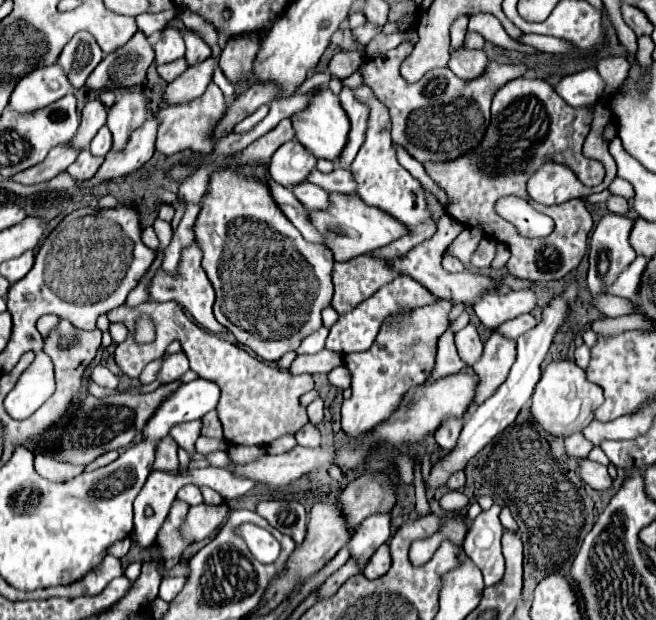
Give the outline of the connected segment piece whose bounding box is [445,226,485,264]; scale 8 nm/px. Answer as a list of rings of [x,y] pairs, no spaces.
[[[467,226],[467,228],[451,242],[451,246],[449,246],[445,252],[447,252],[449,256],[459,258],[463,264],[469,264],[471,254],[475,252],[475,246],[477,246],[477,242],[479,242],[483,236],[485,236],[485,234],[483,234],[479,228]]]

